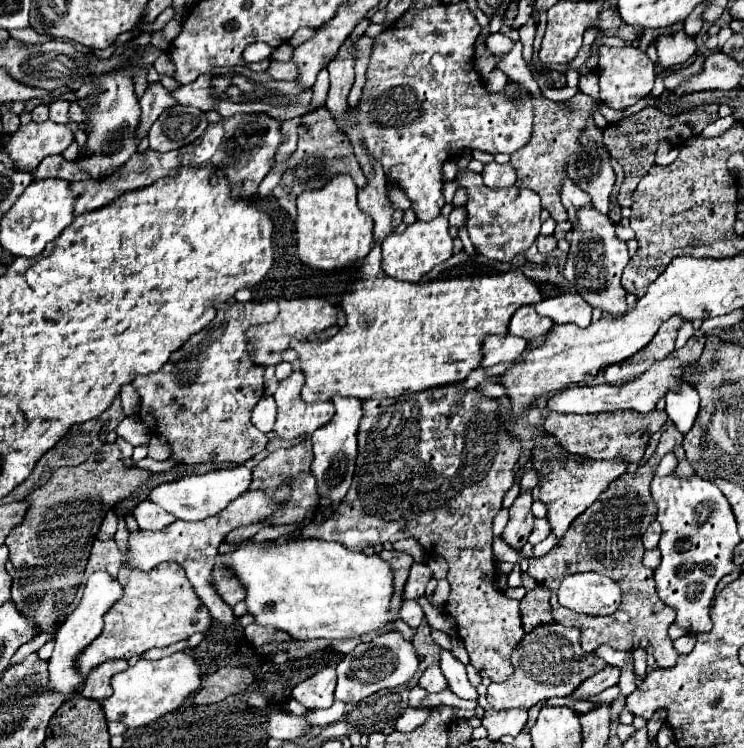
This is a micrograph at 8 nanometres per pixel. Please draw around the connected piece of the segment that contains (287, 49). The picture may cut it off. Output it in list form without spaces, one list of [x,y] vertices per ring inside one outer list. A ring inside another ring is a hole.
[[[285,43],[278,48],[274,49],[274,51],[271,54],[271,59],[273,61],[283,61],[288,62],[291,60],[291,55],[293,53],[294,47],[292,47],[290,44]]]

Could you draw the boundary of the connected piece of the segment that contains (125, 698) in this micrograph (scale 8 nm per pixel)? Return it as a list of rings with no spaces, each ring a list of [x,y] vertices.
[[[179,651],[159,661],[139,659],[137,665],[117,673],[111,679],[111,687],[113,695],[101,701],[107,721],[121,721],[125,727],[141,727],[175,711],[185,697],[195,693],[201,687],[201,669],[189,653]]]

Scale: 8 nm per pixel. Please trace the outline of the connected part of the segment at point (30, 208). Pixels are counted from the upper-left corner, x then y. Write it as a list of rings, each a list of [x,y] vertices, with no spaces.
[[[35,179],[1,219],[3,249],[15,257],[35,257],[71,221],[73,221],[73,195],[69,193],[69,183],[63,179],[39,179],[39,181]]]

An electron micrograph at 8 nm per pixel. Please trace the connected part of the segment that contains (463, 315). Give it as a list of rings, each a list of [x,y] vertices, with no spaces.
[[[375,243],[375,247],[369,251],[369,255],[361,261],[357,261],[355,265],[361,267],[359,273],[359,281],[353,283],[351,291],[343,297],[341,307],[347,315],[347,323],[345,327],[339,329],[339,333],[323,343],[311,343],[311,341],[291,341],[291,349],[297,351],[299,355],[299,367],[305,373],[305,385],[301,389],[301,397],[305,403],[313,403],[313,401],[331,401],[331,397],[335,395],[349,395],[349,397],[357,397],[357,399],[389,399],[389,397],[399,397],[405,393],[417,393],[417,391],[425,391],[429,387],[437,387],[437,385],[447,385],[447,383],[455,383],[455,381],[463,381],[475,367],[479,367],[481,363],[481,341],[485,335],[505,335],[507,333],[507,325],[511,315],[521,307],[521,305],[535,305],[541,301],[541,293],[539,287],[527,279],[521,271],[513,273],[493,273],[493,275],[481,275],[481,277],[461,277],[461,279],[445,279],[445,281],[425,281],[425,283],[403,283],[397,279],[386,277],[381,269],[382,250],[381,245]]]

